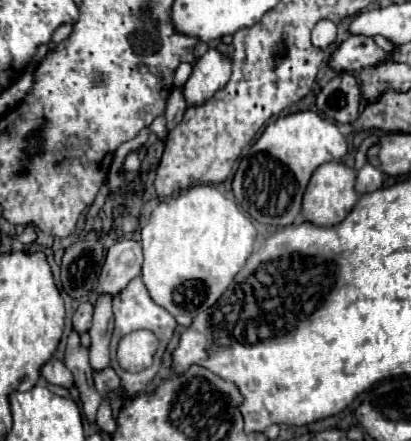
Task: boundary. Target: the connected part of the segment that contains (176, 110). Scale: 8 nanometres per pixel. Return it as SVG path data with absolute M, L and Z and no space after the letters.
M177 87L171 91L171 97L167 101L167 127L169 127L169 131L183 119L185 111L187 111L187 101L183 97L183 89Z

